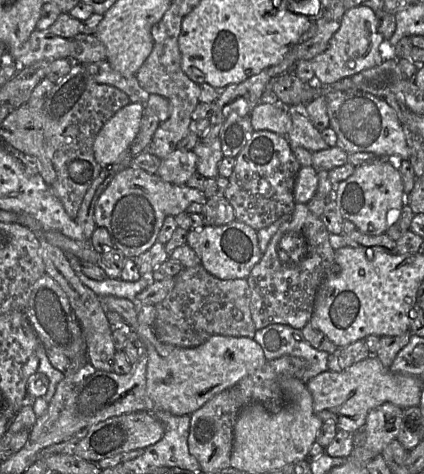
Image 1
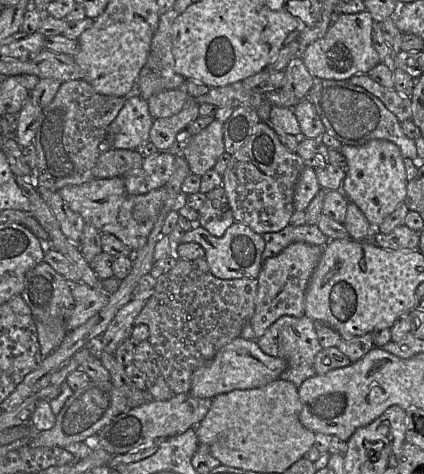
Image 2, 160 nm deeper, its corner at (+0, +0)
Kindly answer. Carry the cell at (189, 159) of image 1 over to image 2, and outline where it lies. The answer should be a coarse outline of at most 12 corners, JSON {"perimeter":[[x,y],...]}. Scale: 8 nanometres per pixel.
{"perimeter":[[167,151],[144,157],[121,176],[127,193],[164,187],[175,170]]}

